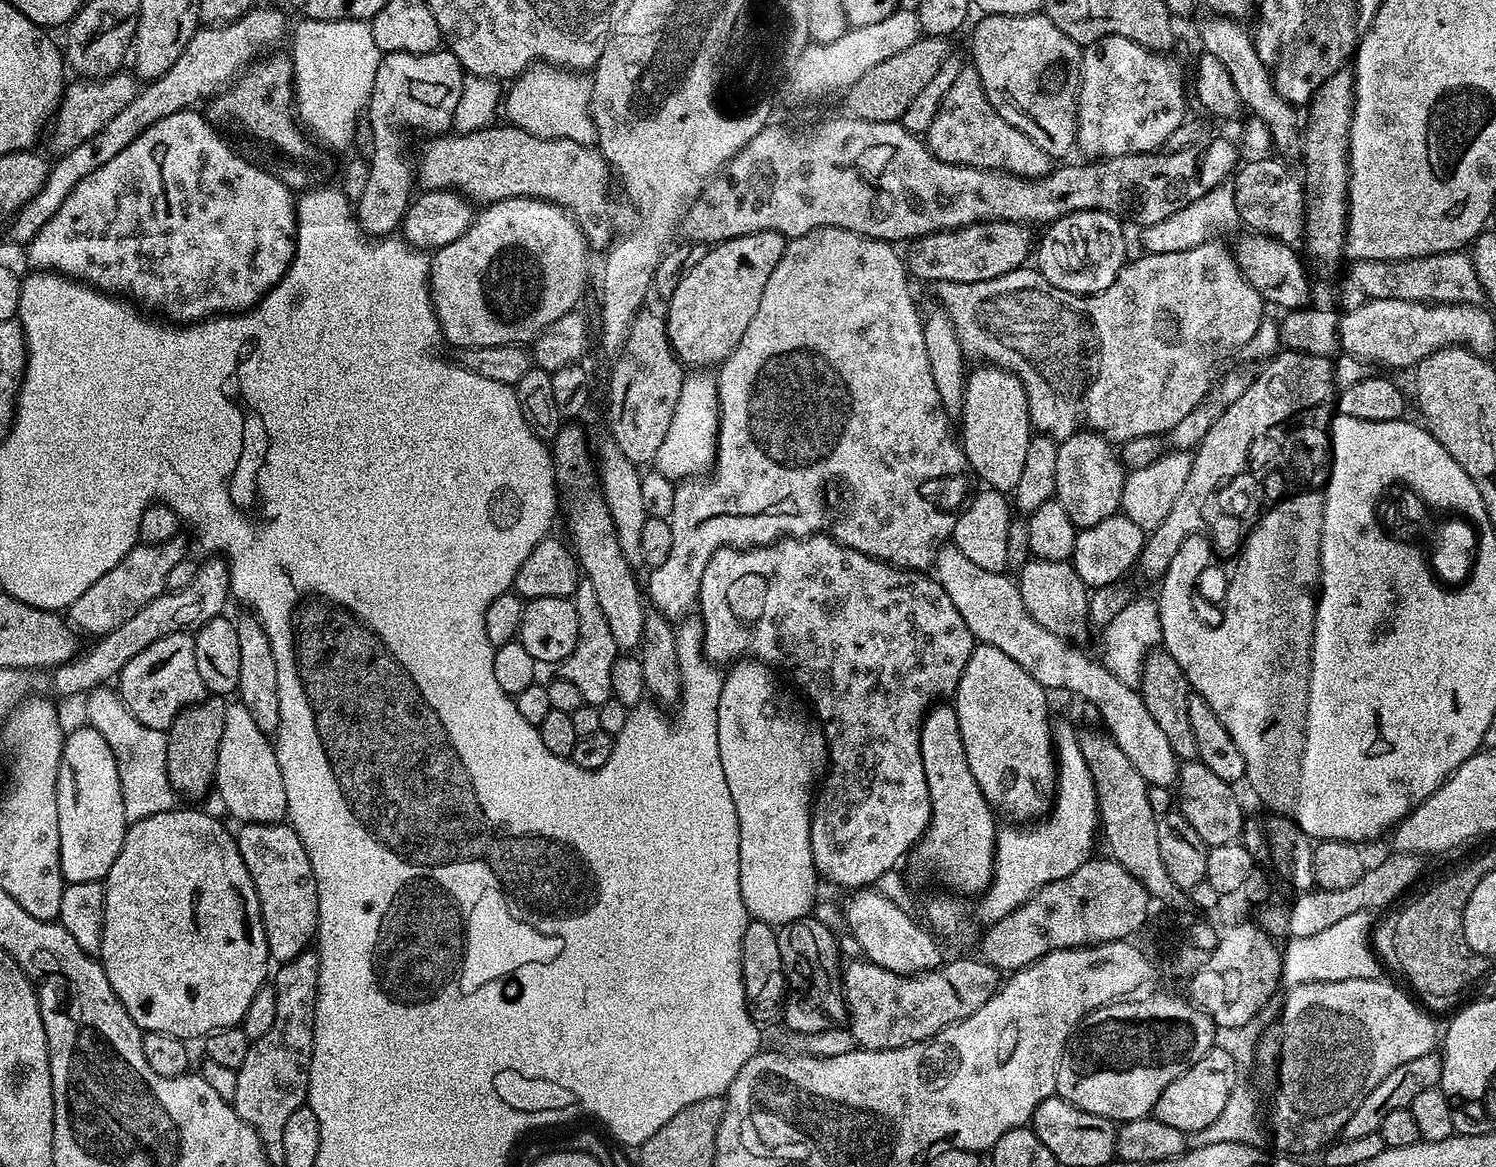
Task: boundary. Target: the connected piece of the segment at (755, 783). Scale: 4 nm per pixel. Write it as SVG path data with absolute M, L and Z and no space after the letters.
M740 660L727 669L722 698L718 698L718 755L722 758L726 786L730 786L730 798L734 798L734 810L738 814L742 902L752 920L779 926L809 915L818 899L818 873L810 850L810 826L814 793L828 764L828 747L819 723L812 718L807 720L784 701L771 672L767 665L756 660Z

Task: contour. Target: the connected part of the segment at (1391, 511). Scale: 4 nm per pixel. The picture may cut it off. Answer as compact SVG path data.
M1396 476L1396 480L1388 480L1384 488L1376 488L1376 500L1372 500L1372 524L1376 524L1376 532L1384 536L1384 540L1392 540L1392 544L1400 544L1400 548L1412 548L1416 556L1420 556L1420 564L1424 564L1424 572L1428 572L1428 580L1440 588L1440 592L1464 592L1472 580L1454 580L1446 578L1436 560L1436 542L1440 532L1452 524L1476 524L1468 512L1460 512L1460 508L1448 508L1448 504L1436 504L1436 500L1428 500L1412 480L1404 480L1404 476Z

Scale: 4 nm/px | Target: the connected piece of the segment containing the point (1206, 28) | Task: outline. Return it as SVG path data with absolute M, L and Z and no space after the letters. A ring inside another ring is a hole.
M1219 14L1205 15L1200 24L1200 48L1214 54L1214 58L1222 58L1222 66L1230 70L1230 78L1240 95L1240 103L1249 108L1251 115L1257 120L1266 122L1266 130L1270 130L1273 149L1281 157L1299 157L1302 152L1302 116L1297 109L1284 100L1276 89L1273 73L1258 58L1253 37L1242 28L1239 21L1231 16Z

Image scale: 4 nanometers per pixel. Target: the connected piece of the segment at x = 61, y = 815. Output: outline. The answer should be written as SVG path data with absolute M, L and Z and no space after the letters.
M91 726L76 728L64 737L64 749L60 755L60 765L56 775L58 794L58 834L60 835L60 869L67 883L103 881L118 850L122 850L124 834L130 821L123 810L122 786L119 785L118 762L106 746L106 738Z

